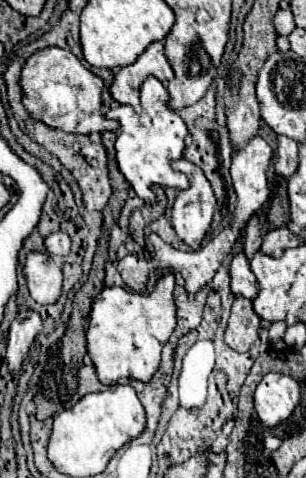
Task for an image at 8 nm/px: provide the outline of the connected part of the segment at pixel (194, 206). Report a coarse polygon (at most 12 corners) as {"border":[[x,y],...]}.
{"border":[[180,157],[190,179],[172,207],[172,227],[198,249],[216,199],[200,167]]}

